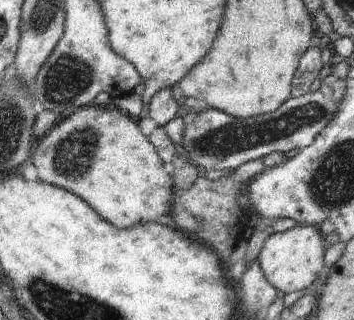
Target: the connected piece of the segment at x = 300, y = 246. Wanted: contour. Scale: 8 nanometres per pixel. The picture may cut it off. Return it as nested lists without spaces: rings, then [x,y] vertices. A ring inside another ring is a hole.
[[[301,224],[283,232],[268,233],[262,244],[258,257],[260,267],[266,279],[281,291],[281,295],[310,287],[323,273],[327,244],[324,235],[314,226]]]

